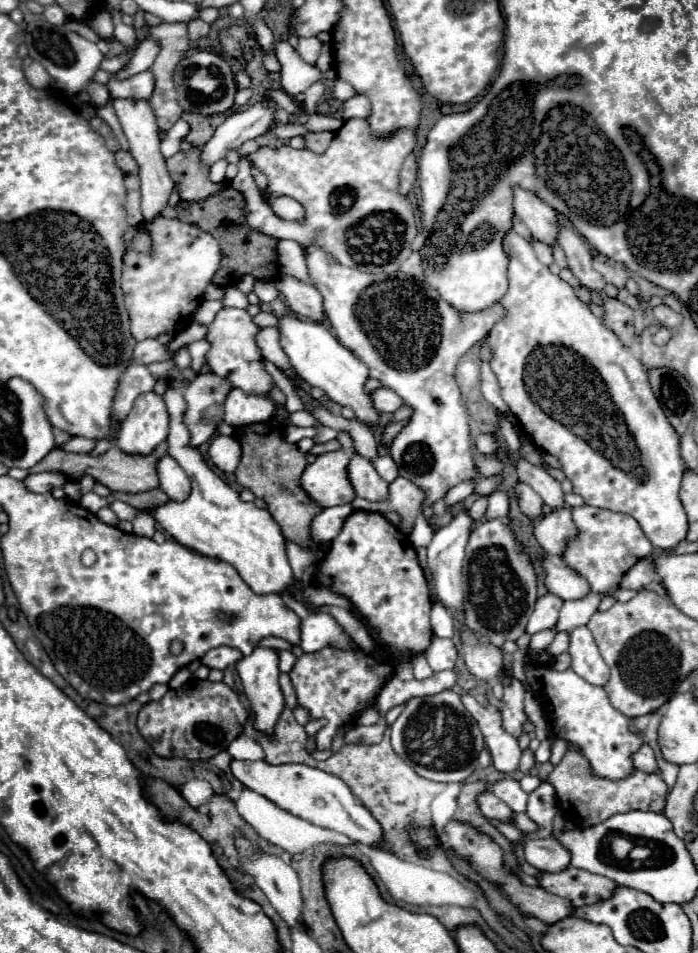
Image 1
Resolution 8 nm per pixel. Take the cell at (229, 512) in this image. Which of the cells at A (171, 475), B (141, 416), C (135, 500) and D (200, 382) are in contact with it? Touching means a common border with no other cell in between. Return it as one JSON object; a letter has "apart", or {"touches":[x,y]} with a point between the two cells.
{"A":{"touches":[185,474]},"B":{"touches":[168,417]},"C":{"touches":[156,505]},"D":{"touches":[184,423]}}

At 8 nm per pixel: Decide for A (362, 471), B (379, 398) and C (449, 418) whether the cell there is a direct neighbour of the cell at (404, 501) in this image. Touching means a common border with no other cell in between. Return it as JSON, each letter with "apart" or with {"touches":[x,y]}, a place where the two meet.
{"A":{"touches":[376,500]},"B":"apart","C":{"touches":[422,500]}}

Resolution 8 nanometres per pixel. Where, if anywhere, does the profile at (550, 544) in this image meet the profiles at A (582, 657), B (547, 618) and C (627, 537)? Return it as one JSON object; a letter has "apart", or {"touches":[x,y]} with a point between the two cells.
{"A":"apart","B":"apart","C":{"touches":[573,535]}}

